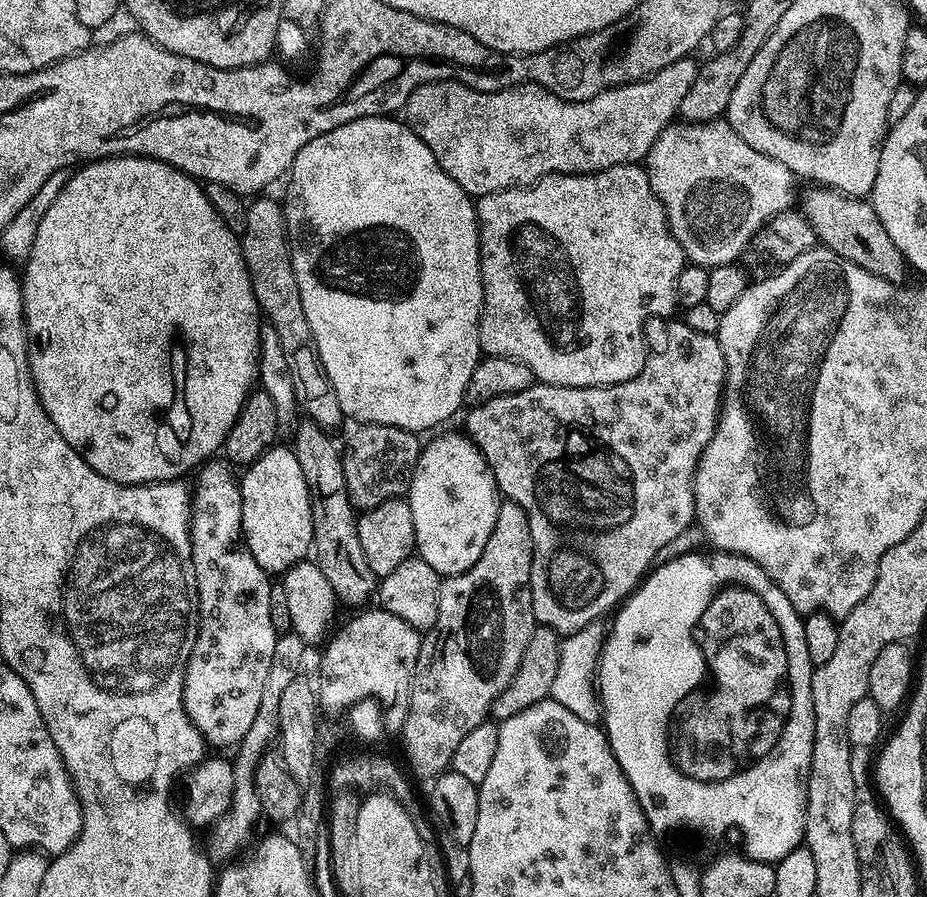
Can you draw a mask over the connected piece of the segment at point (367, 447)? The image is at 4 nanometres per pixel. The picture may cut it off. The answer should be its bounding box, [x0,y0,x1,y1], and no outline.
[342,423,421,510]

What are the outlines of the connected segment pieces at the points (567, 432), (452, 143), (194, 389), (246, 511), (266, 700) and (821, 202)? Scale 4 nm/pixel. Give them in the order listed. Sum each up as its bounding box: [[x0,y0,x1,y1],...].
[[464,318,726,634],[406,58,698,198],[22,154,262,484],[239,446,312,574],[206,631,306,858],[802,186,910,285]]

